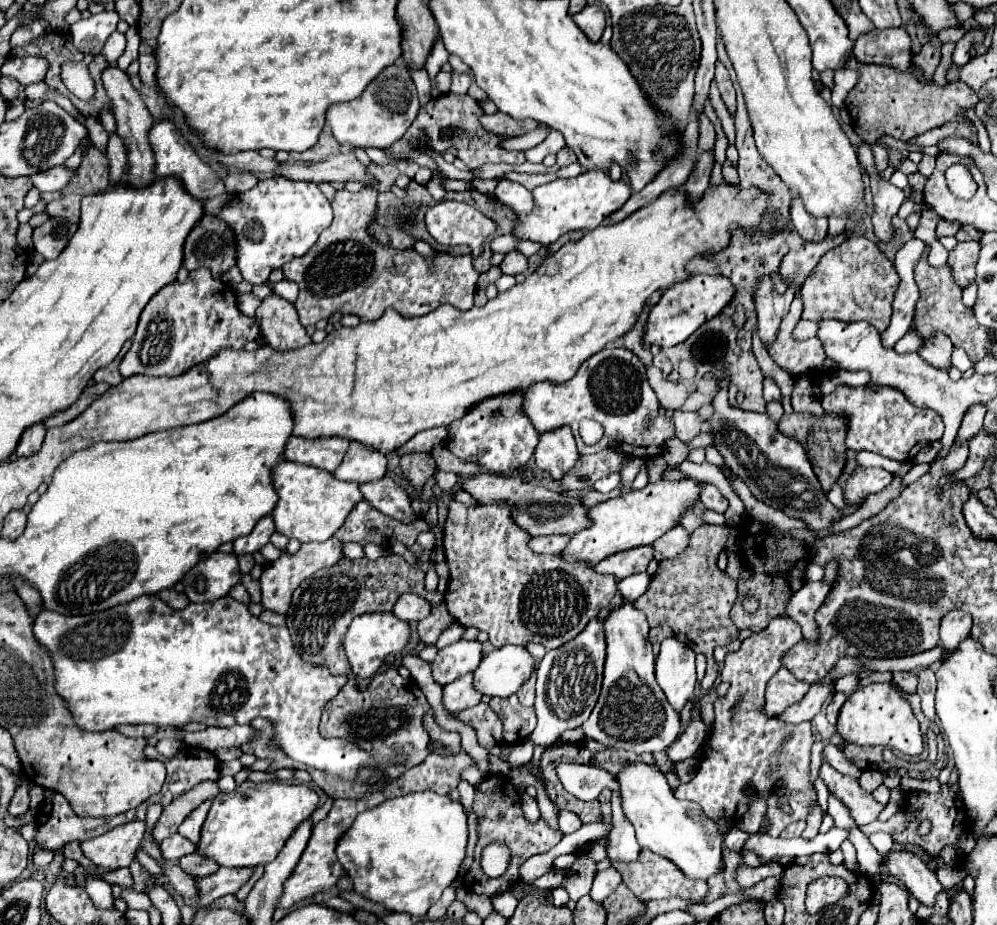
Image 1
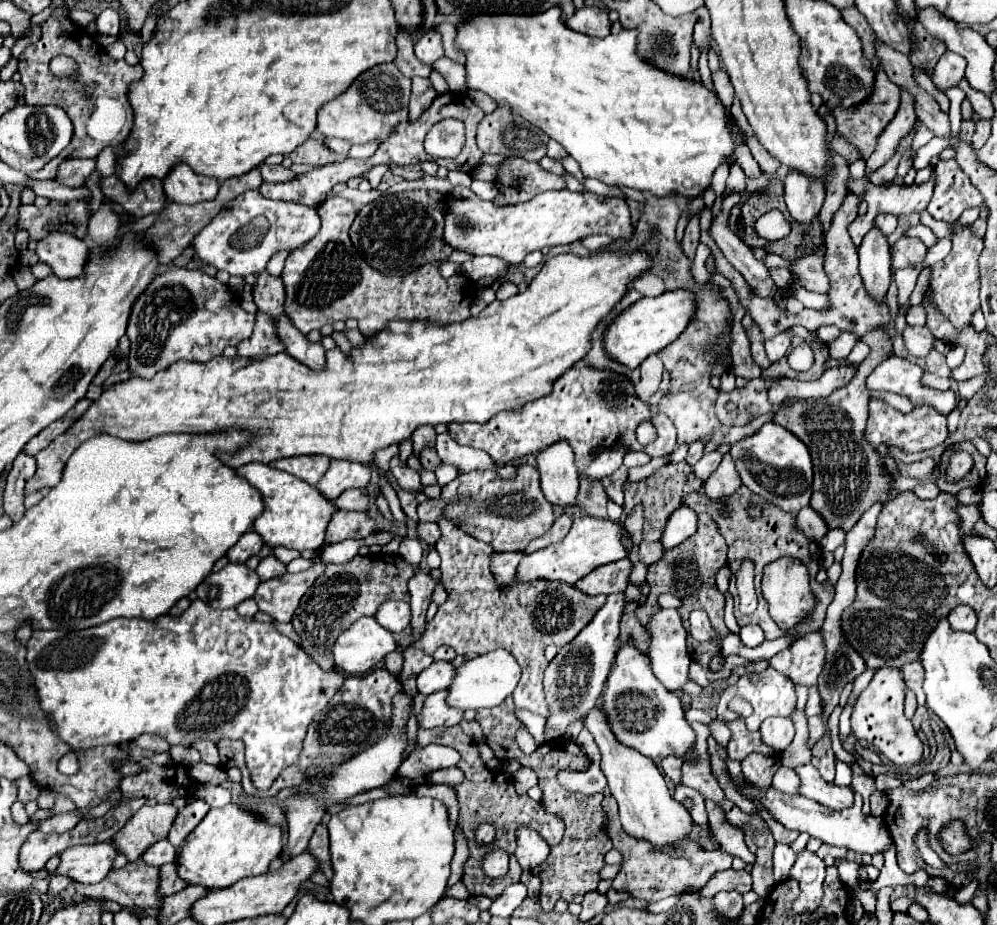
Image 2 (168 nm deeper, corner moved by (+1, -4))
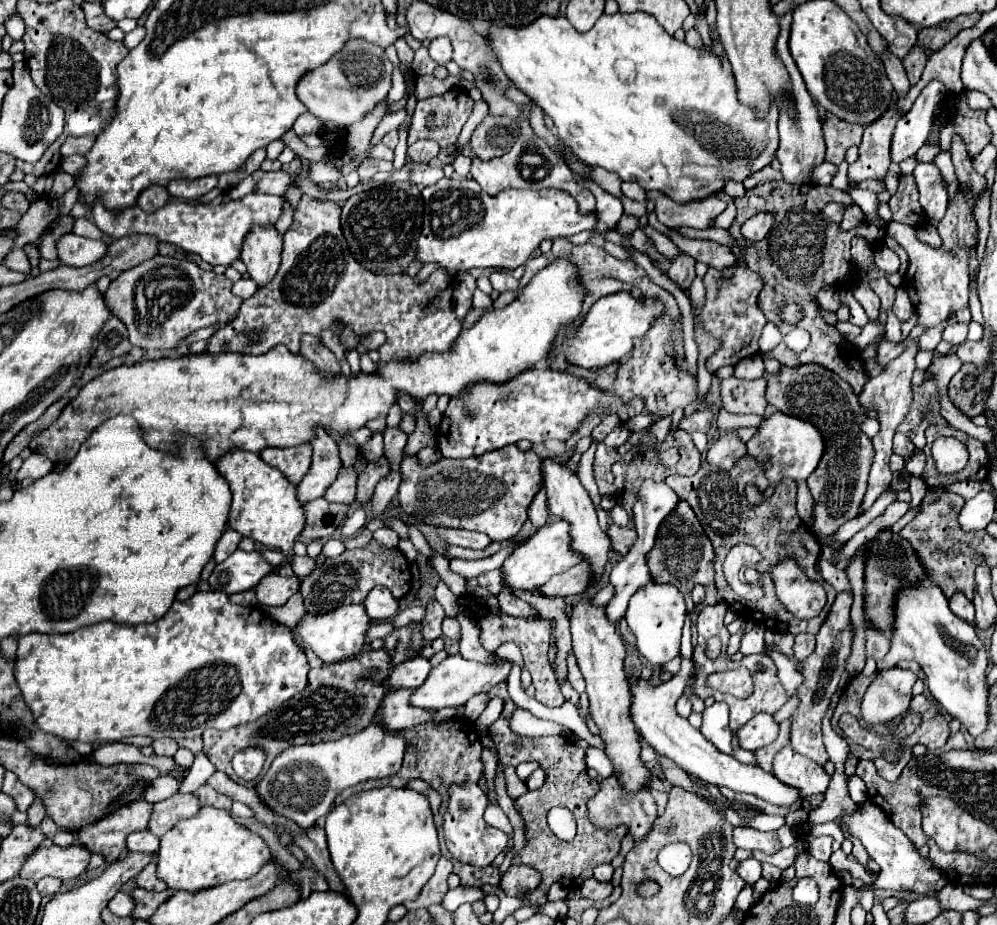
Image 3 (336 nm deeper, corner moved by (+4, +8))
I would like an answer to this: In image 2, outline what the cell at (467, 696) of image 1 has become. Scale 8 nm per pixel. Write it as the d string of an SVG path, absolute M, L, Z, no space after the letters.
M448 690L434 692L426 698L422 714L416 714L418 726L432 728L432 726L454 726L464 720L464 710L452 708L448 702Z

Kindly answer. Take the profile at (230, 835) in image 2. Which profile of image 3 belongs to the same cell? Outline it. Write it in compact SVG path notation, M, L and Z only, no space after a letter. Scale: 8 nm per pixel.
M201 808L195 816L179 820L161 838L157 858L157 878L171 890L197 892L207 890L231 880L245 880L255 876L261 866L267 864L271 852L269 846L257 834L235 824L235 820L217 808Z

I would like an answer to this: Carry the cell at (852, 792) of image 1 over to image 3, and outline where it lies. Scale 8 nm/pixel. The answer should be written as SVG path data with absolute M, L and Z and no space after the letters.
M789 746L775 754L773 776L779 782L795 788L801 796L825 792L829 786L829 776L823 766L815 764L813 760L807 760L805 756L799 756Z

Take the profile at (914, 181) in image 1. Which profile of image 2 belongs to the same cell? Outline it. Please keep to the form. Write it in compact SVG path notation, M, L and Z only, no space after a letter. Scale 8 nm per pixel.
M932 176L928 182L920 184L920 186L918 186L918 184L913 184L910 187L906 185L897 186L894 184L887 188L874 186L870 180L864 180L864 178L849 178L847 184L848 193L862 196L868 204L868 210L866 214L862 216L862 220L854 220L854 222L848 226L848 233L852 236L854 244L860 246L864 234L874 226L876 216L882 214L882 212L892 212L892 214L912 214L912 212L918 212L918 214L920 214L920 212L924 212L926 206L928 206L928 202L930 202L930 198L932 198L932 186L934 186L934 176Z

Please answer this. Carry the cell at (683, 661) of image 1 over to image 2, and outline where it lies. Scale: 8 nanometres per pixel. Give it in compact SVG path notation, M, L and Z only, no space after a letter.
M660 610L646 626L652 642L648 658L654 674L670 690L676 692L688 682L690 654L686 650L686 630L676 610Z

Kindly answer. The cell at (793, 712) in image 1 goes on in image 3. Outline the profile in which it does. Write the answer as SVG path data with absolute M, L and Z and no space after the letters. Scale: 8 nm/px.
M759 714L751 718L743 728L735 732L739 746L751 752L771 744L777 738L777 734L779 734L779 724L775 724L773 716L767 716L767 714Z

